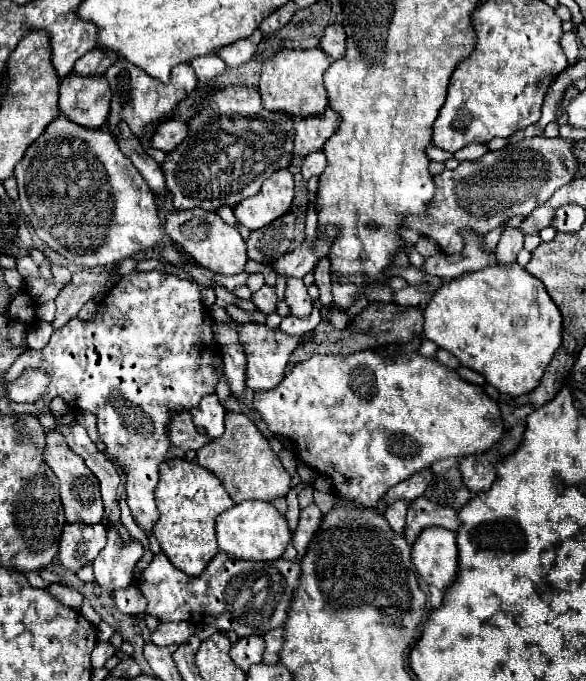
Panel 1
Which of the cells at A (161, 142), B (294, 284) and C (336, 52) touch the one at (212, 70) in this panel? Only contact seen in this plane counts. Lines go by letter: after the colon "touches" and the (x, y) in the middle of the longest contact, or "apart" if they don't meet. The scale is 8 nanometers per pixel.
A: apart
B: apart
C: apart

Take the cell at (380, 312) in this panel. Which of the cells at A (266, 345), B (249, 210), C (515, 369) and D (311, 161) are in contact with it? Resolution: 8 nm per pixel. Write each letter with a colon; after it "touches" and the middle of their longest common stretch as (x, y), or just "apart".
A: touches (294, 348)
B: apart
C: touches (423, 320)
D: apart

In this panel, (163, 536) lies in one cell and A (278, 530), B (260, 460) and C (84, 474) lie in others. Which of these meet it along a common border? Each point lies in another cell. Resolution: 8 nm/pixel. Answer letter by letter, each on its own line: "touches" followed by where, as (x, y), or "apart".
A: touches (215, 525)
B: touches (218, 479)
C: apart

